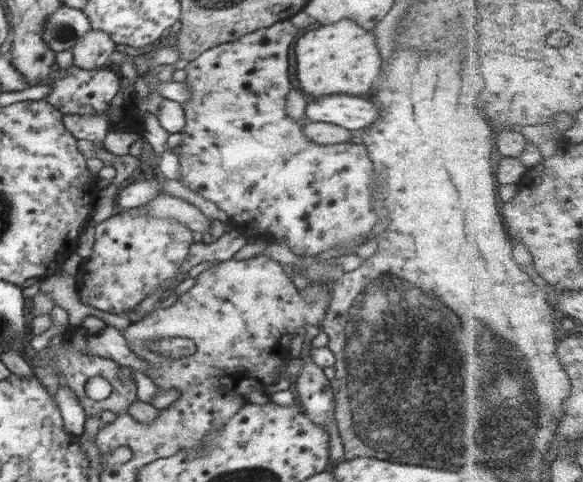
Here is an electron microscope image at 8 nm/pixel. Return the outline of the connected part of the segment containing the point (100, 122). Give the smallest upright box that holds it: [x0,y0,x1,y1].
[63,109,109,149]

